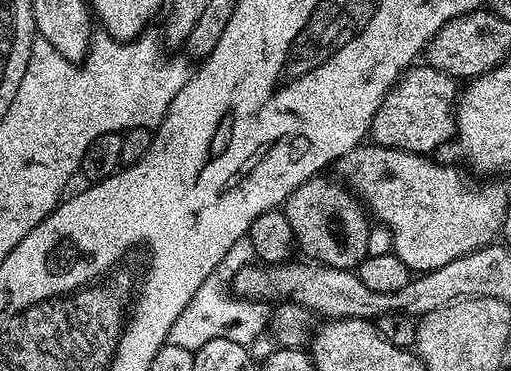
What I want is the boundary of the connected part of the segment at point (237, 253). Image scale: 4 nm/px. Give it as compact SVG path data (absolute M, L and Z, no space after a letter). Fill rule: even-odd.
M236 244L226 253L213 273L205 278L185 311L174 322L168 334L168 341L181 348L196 350L209 340L223 337L245 347L250 347L268 329L273 311L272 305L265 300L241 299L233 295L233 283L237 272L252 265L256 259L250 244Z

